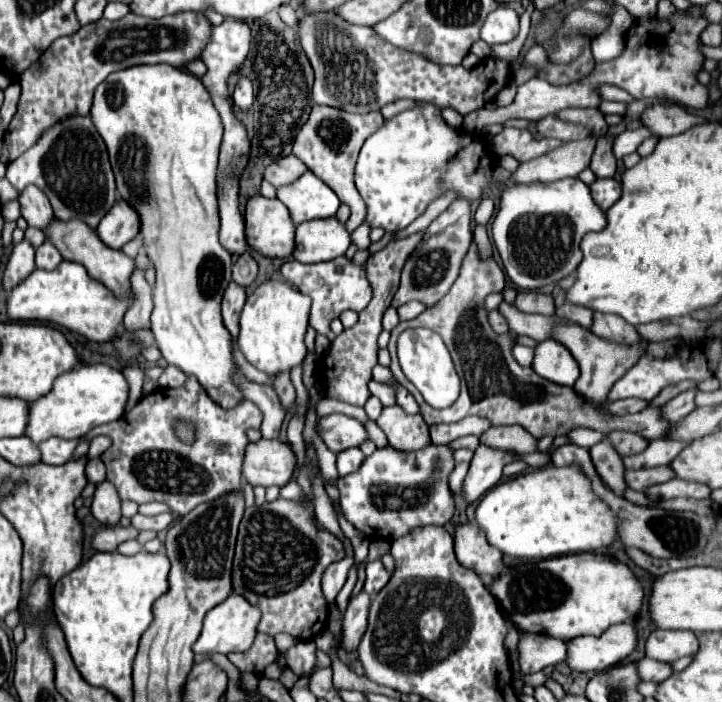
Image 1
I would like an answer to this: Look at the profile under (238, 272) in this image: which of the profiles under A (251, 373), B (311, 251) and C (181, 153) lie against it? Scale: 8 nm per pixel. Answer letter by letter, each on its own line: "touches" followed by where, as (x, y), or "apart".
A: apart
B: apart
C: touches (231, 272)

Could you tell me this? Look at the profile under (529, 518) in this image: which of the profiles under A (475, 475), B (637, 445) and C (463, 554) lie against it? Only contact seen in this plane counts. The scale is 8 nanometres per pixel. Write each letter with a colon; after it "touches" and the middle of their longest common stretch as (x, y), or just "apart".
A: touches (488, 491)
B: apart
C: touches (487, 540)

